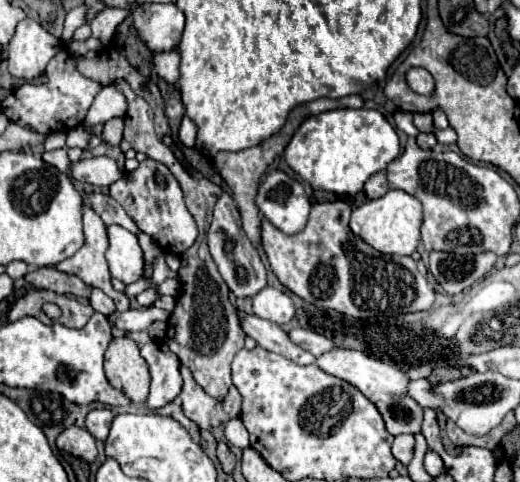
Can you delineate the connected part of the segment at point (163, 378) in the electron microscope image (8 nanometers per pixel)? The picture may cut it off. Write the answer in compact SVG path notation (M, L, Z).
M151 340L141 348L141 356L145 358L151 374L151 390L147 398L147 406L151 410L163 408L169 404L183 386L183 378L179 372L179 358L167 348L165 340Z

